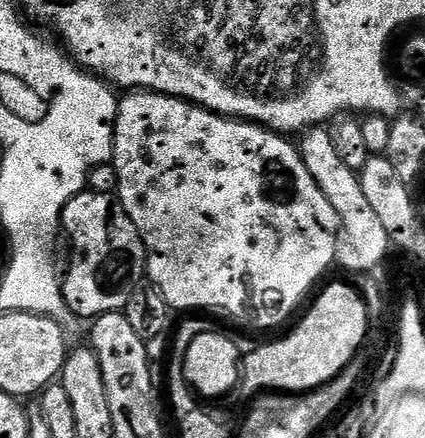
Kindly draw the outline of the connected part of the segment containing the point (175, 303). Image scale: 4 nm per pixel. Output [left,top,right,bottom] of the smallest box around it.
[113,90,339,330]

